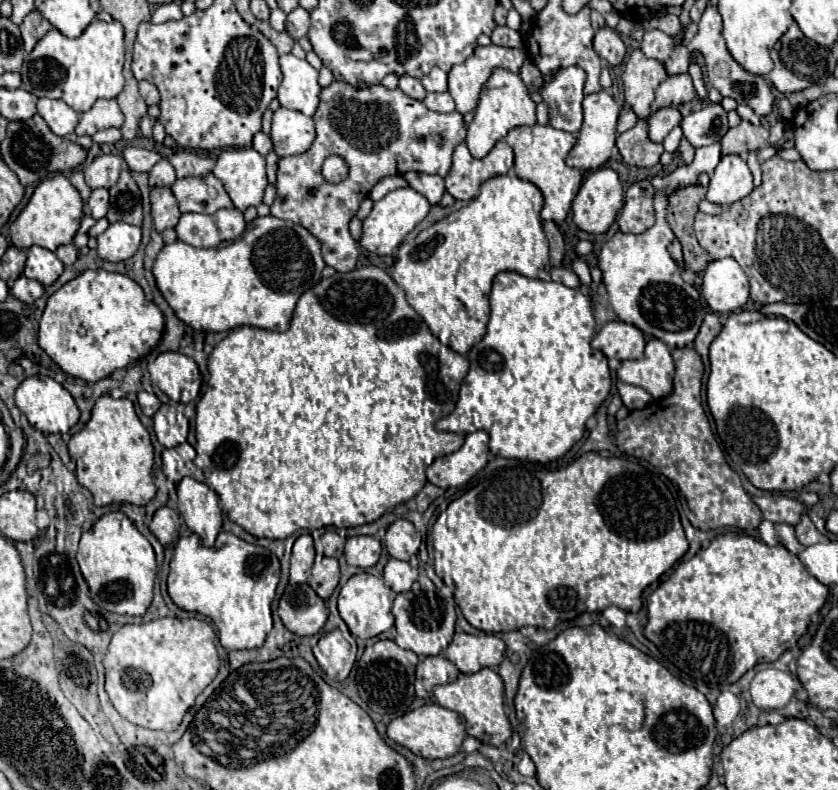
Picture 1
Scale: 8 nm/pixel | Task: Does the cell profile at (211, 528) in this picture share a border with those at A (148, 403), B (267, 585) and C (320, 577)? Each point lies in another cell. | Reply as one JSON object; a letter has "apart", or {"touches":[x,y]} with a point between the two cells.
{"A":"apart","B":{"touches":[202,541]},"C":"apart"}

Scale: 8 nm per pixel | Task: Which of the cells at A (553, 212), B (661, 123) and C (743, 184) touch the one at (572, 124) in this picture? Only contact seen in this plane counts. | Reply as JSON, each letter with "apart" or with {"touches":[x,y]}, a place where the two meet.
{"A":{"touches":[562,129]},"B":"apart","C":"apart"}

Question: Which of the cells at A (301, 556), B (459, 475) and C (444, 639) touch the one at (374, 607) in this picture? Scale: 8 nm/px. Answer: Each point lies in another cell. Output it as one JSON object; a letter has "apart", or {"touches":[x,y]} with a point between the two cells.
{"A":"apart","B":"apart","C":{"touches":[391,610]}}

